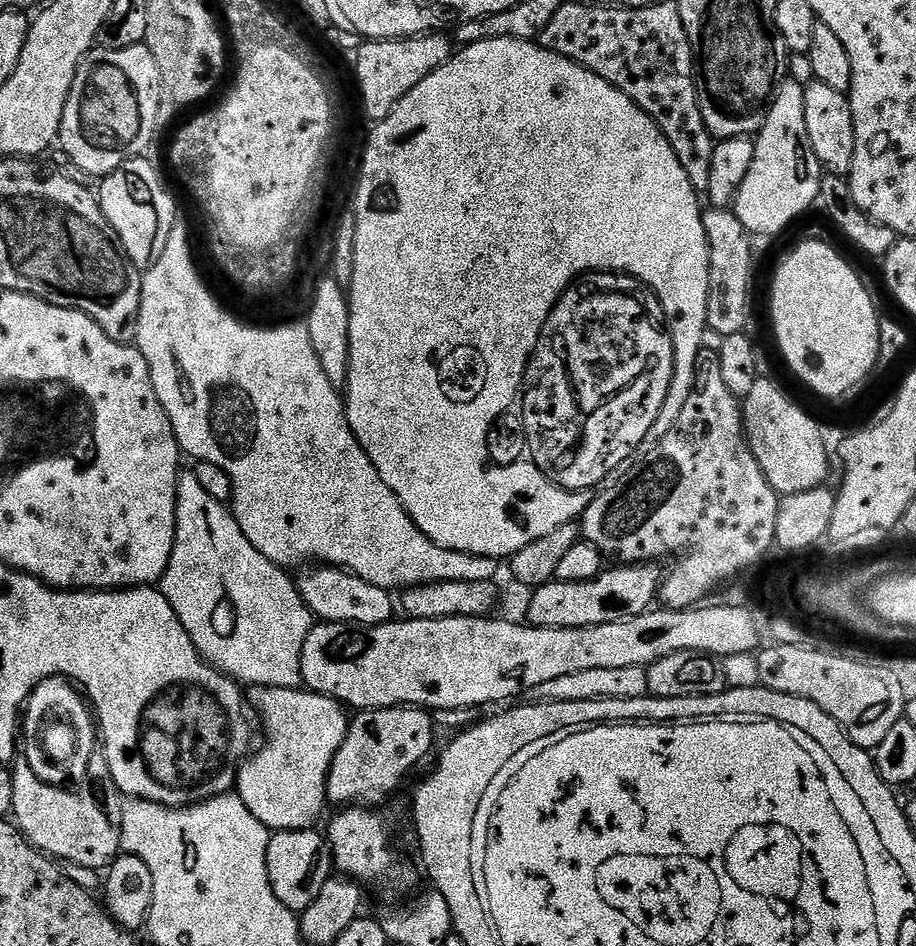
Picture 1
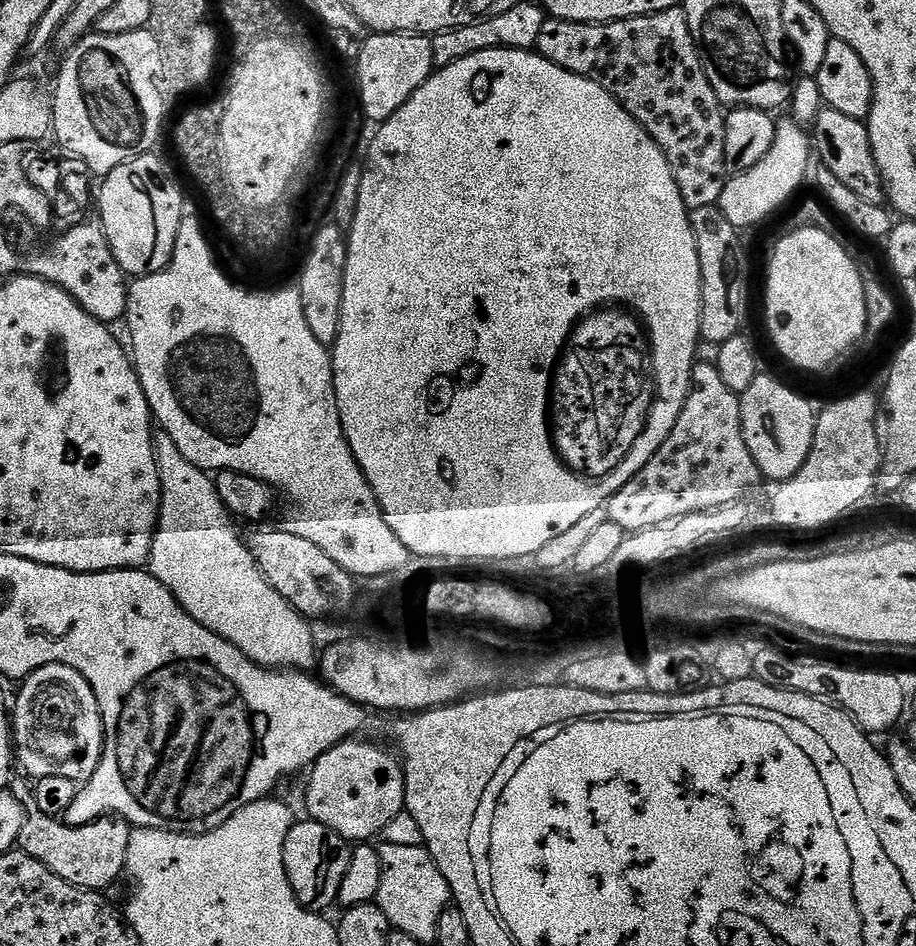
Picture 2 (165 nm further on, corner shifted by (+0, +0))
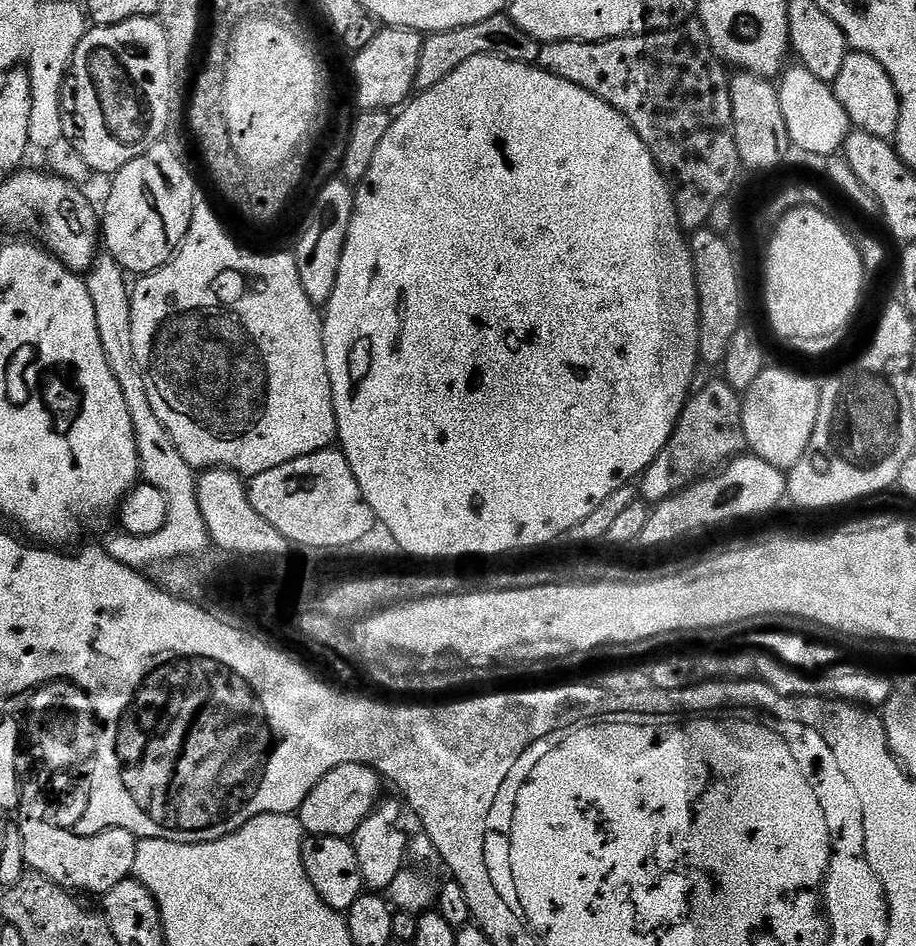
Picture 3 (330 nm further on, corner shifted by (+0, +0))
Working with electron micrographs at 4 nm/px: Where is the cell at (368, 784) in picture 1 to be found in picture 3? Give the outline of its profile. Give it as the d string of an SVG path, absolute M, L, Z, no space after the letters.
M343 764L326 774L310 790L298 813L298 824L308 836L343 836L351 838L362 822L376 809L381 799L382 778L373 768L361 764Z

